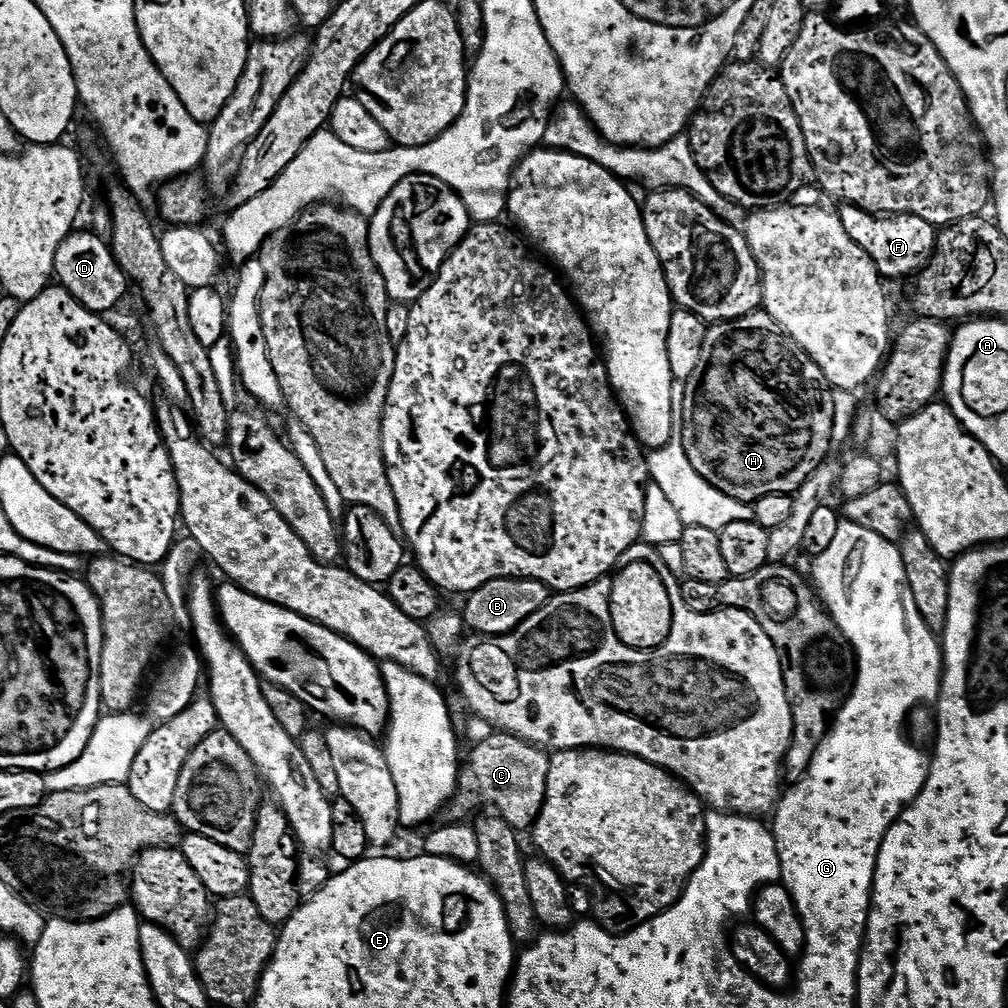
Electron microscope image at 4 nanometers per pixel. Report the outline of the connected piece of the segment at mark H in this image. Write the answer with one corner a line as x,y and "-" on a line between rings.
757,310
737,320
722,320
709,327
706,334
706,346
702,346
702,358
694,369
694,374
686,382
686,414
678,418
678,439
686,446
686,458
690,458
694,470
698,470
698,474
702,474
702,478
706,478
710,486
722,490
722,494
730,498
738,498
738,502
755,506
767,495
795,494
803,483
822,466
824,461
829,459
833,451
833,391
832,385
828,383
820,367
810,358
810,354
806,354
806,350
802,350
798,342
788,337
782,330
782,326
778,326
778,322
774,322
774,318
770,318
768,312

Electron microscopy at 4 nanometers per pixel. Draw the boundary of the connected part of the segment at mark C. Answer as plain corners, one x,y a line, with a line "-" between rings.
496,730
493,735
471,749
473,752
463,761
460,769
460,783
452,797
446,816
452,822
467,821
471,812
479,813
483,804
493,804
495,815
501,816
512,828
517,830
531,829
536,823
538,814
546,802
546,782
550,778
550,756
539,744
531,744
522,738
512,736
508,732

